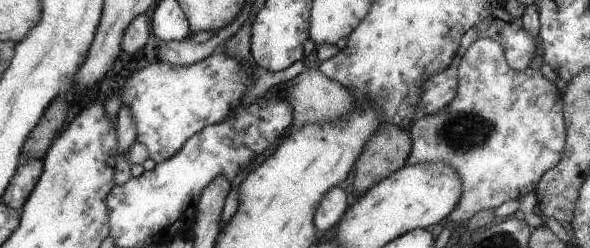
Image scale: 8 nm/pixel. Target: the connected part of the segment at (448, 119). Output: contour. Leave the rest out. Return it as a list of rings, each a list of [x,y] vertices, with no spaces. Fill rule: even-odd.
[[[479,38],[467,51],[459,55],[458,89],[453,101],[442,110],[425,114],[409,127],[413,136],[413,149],[406,163],[441,162],[454,168],[462,180],[462,197],[454,211],[448,215],[451,221],[469,221],[478,211],[495,209],[505,200],[517,200],[537,189],[542,175],[559,163],[566,144],[566,125],[563,113],[562,92],[540,70],[513,69],[506,62],[504,47],[495,40]]]

